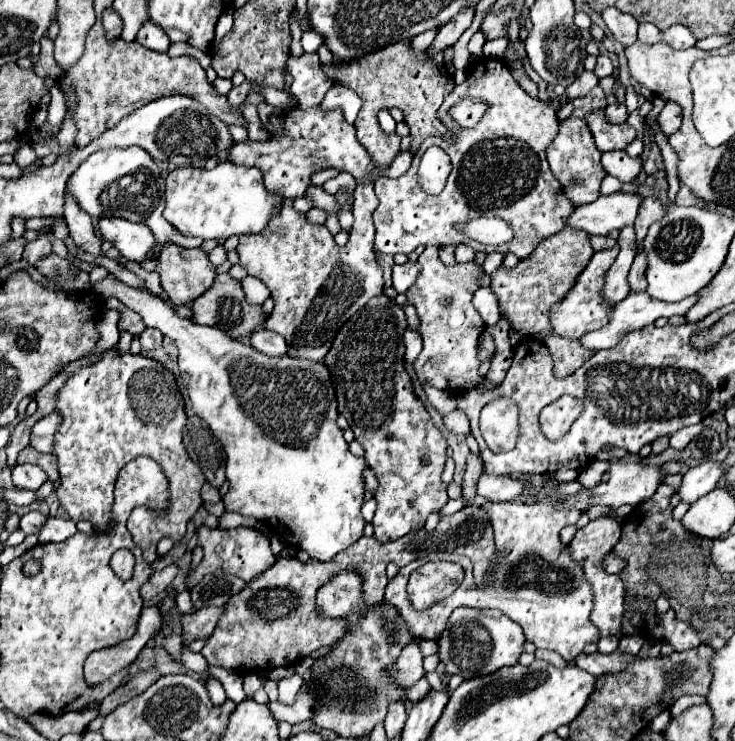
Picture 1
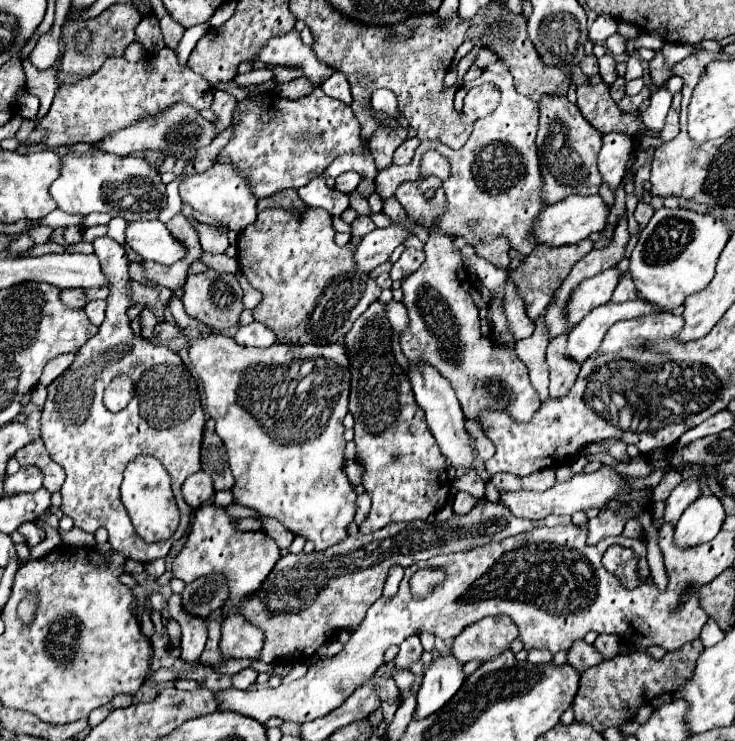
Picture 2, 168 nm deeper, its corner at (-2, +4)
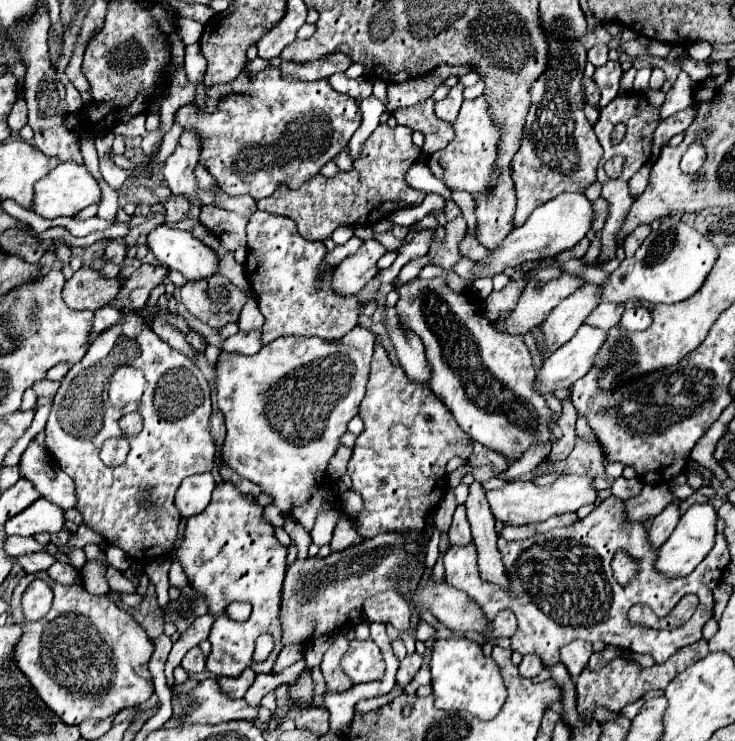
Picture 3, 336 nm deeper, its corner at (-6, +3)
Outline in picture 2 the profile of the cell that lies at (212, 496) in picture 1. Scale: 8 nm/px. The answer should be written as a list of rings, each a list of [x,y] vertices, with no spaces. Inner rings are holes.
[[[203,470],[189,476],[183,484],[183,498],[187,500],[187,504],[191,504],[191,508],[199,508],[199,506],[207,504],[213,494],[215,494],[213,480]]]

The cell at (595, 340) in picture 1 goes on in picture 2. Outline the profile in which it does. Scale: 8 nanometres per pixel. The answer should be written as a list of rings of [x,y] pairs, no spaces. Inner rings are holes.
[[[629,300],[629,302],[609,302],[593,308],[569,334],[567,356],[575,362],[585,362],[593,352],[597,352],[607,330],[617,320],[631,320],[647,314],[659,314],[661,308],[647,300]]]

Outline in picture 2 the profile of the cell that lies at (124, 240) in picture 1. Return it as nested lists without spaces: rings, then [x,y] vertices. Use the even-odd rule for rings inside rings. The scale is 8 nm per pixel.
[[[161,220],[129,222],[125,230],[125,242],[143,260],[153,260],[167,266],[177,262],[185,254],[183,244],[169,234]]]

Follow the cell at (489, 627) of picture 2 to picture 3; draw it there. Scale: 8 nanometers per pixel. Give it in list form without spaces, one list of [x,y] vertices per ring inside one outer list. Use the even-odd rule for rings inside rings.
[[[503,609],[493,619],[493,637],[511,637],[517,629],[517,619],[511,609]]]

